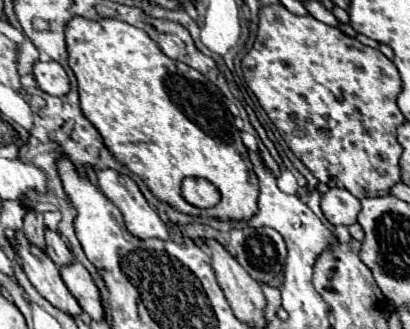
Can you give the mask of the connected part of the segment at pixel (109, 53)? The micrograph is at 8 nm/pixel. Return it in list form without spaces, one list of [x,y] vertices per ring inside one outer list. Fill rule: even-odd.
[[[73,16],[65,26],[65,40],[67,62],[77,78],[79,104],[85,118],[99,130],[109,152],[133,174],[137,174],[161,202],[167,202],[185,214],[203,218],[211,216],[221,220],[249,220],[257,214],[257,176],[233,116],[225,106],[223,94],[213,82],[209,82],[191,66],[167,58],[147,32],[115,18],[89,20],[83,16]],[[187,176],[207,178],[213,182],[221,192],[221,202],[207,210],[199,210],[185,202],[181,196],[181,182]]]

